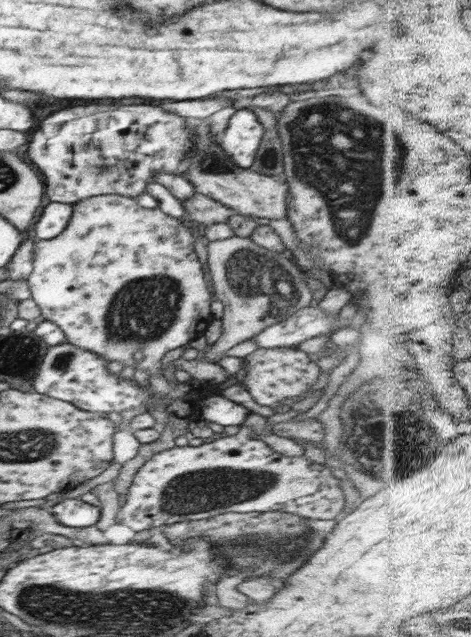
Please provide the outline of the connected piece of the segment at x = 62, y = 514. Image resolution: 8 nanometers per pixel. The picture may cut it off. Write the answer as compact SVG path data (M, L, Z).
M80 497L62 500L49 511L59 524L67 527L95 526L100 518L100 508L84 503Z

